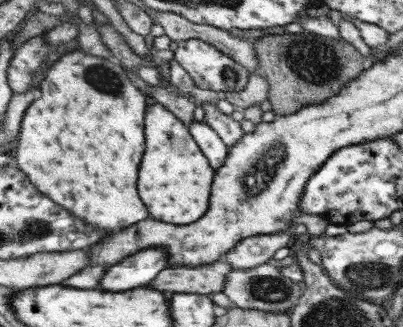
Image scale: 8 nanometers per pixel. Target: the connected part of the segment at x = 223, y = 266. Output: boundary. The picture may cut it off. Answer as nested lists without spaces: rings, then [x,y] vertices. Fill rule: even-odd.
[[[223,260],[200,267],[175,265],[161,271],[148,286],[172,293],[210,295],[212,292],[224,292],[226,276],[233,269],[235,268],[231,263]]]

